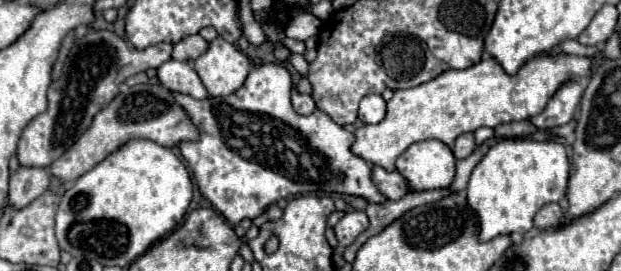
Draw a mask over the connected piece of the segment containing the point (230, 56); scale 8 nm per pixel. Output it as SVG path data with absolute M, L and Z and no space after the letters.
M223 37L211 41L209 51L195 61L195 71L211 97L231 95L237 91L249 75L249 69L249 59Z

